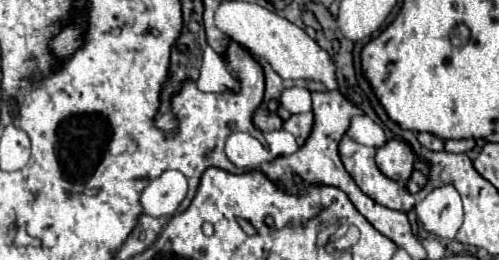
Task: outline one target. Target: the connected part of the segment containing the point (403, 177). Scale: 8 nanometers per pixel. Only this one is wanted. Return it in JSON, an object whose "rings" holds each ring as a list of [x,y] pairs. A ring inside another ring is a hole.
{"rings":[[[388,140],[382,148],[376,152],[376,164],[380,172],[396,182],[406,184],[412,170],[414,170],[414,152],[412,148],[402,140]]]}

